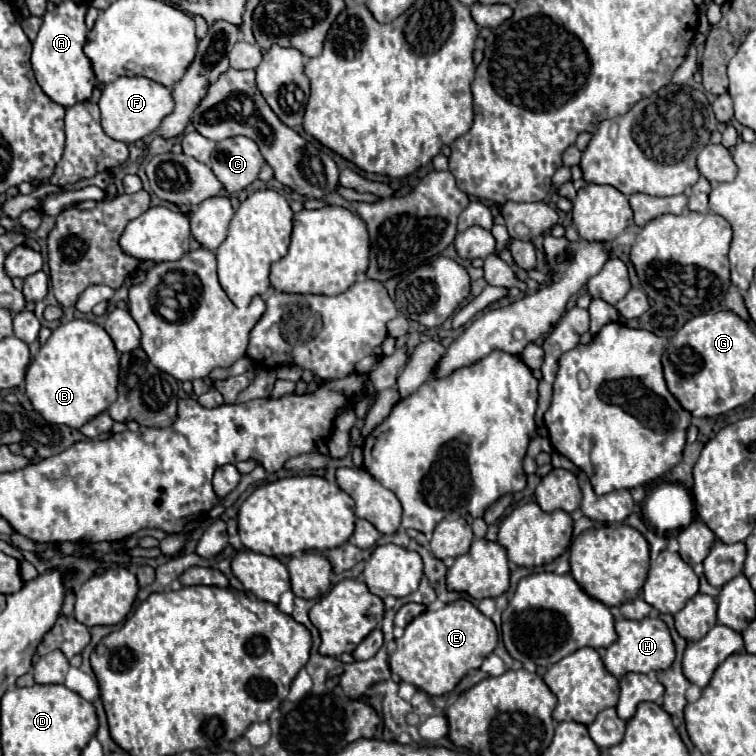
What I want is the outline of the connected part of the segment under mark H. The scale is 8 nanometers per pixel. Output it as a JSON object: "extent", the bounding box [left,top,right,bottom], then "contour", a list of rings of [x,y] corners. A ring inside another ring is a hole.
{"extent":[602,616,674,678],"contour":[[[646,616],[642,620],[622,618],[616,620],[616,632],[618,632],[618,640],[612,646],[608,646],[602,654],[602,662],[612,676],[620,678],[628,672],[650,674],[656,670],[666,670],[674,662],[672,636],[660,618],[652,618],[652,616]]]}

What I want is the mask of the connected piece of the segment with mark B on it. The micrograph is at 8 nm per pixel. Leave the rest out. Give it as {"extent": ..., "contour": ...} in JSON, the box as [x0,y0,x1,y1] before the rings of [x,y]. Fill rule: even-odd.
{"extent":[26,320,118,428],"contour":[[[72,320],[60,324],[30,362],[26,394],[46,422],[80,428],[116,400],[118,372],[118,352],[106,330],[94,322]]]}

